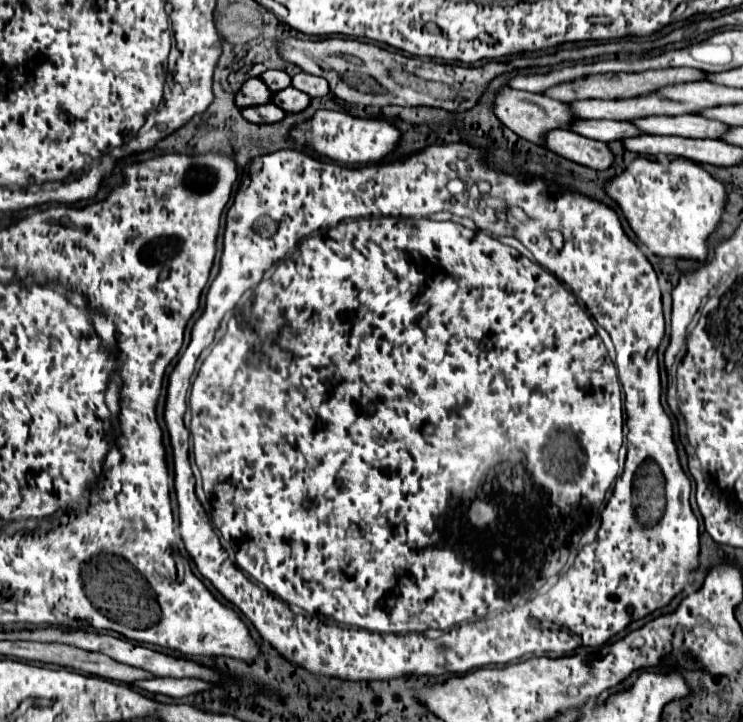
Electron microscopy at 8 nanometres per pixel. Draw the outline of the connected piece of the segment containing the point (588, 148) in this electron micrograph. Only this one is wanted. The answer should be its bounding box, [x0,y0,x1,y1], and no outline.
[546,129,614,171]

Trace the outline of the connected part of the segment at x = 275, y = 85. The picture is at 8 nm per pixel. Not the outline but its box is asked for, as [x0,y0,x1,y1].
[262,71,292,93]

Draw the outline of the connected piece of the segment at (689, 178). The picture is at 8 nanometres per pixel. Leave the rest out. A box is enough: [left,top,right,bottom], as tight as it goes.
[606,159,726,261]

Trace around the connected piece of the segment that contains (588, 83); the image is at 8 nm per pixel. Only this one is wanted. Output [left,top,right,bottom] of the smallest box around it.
[544,69,706,101]

